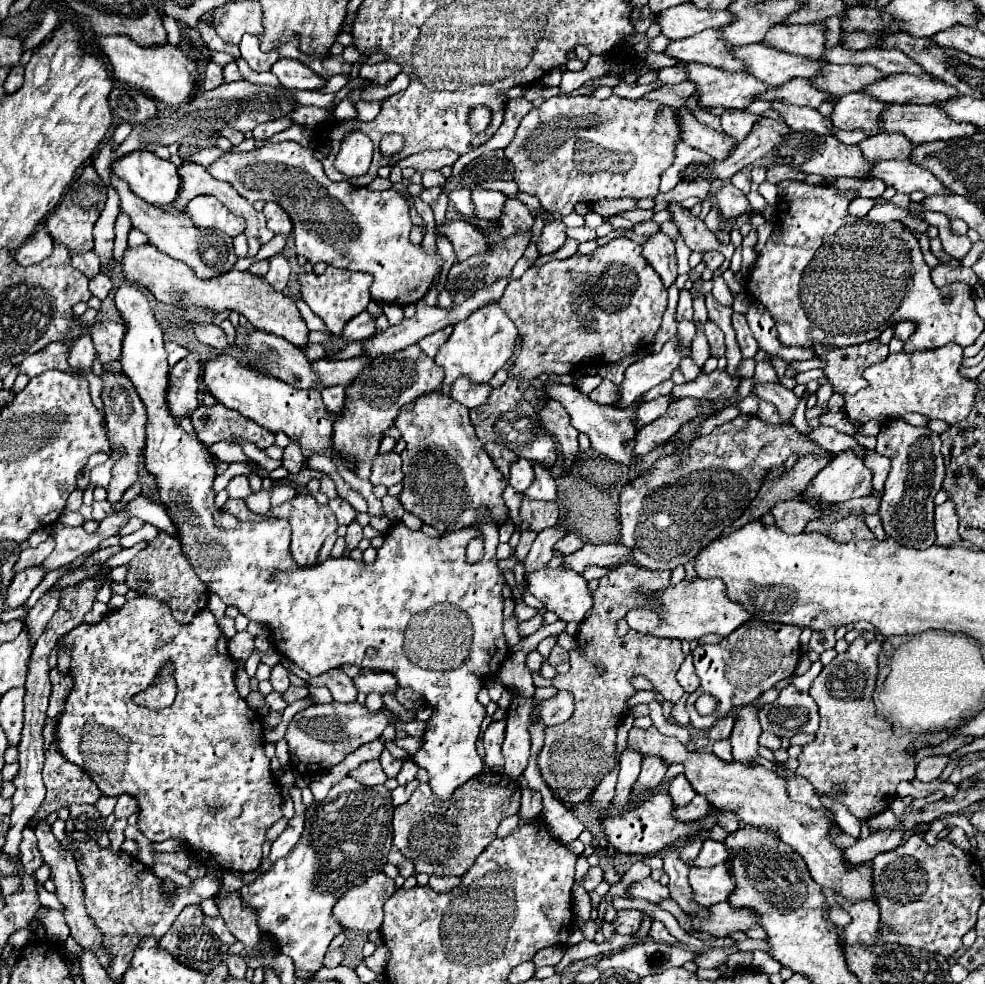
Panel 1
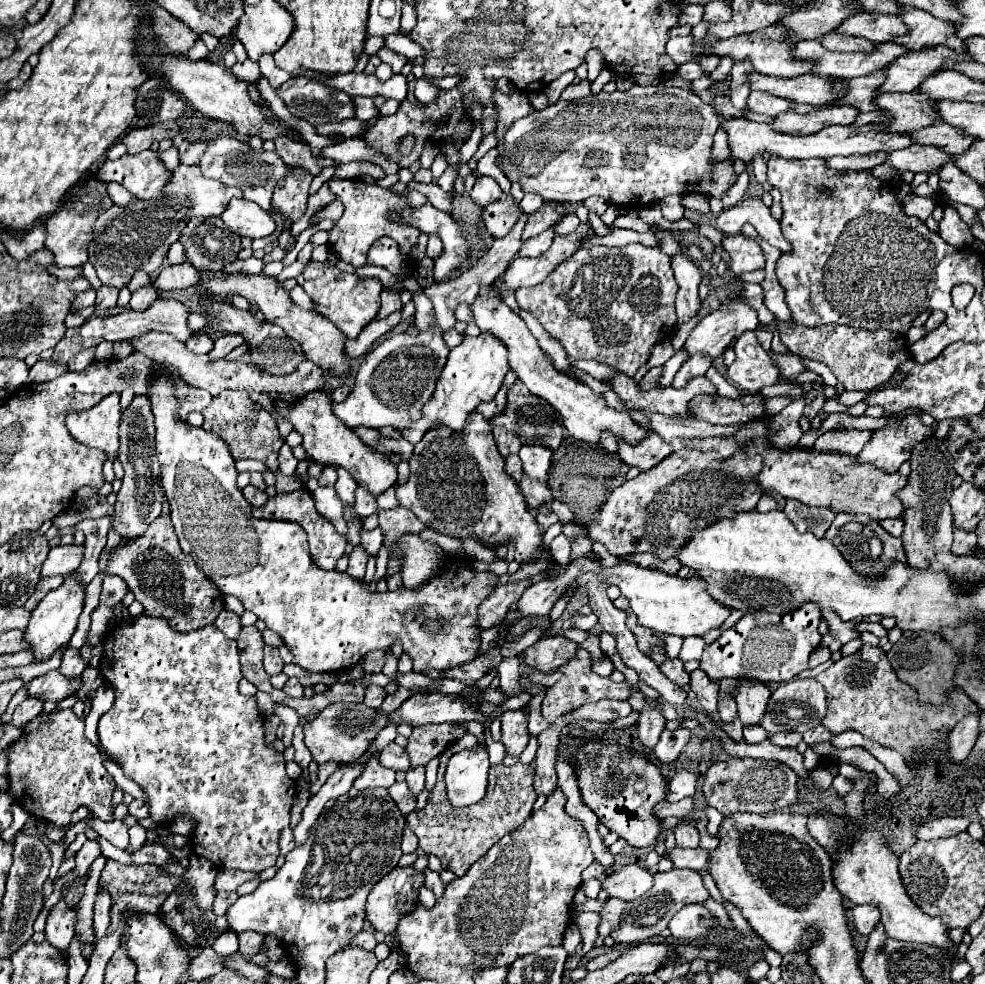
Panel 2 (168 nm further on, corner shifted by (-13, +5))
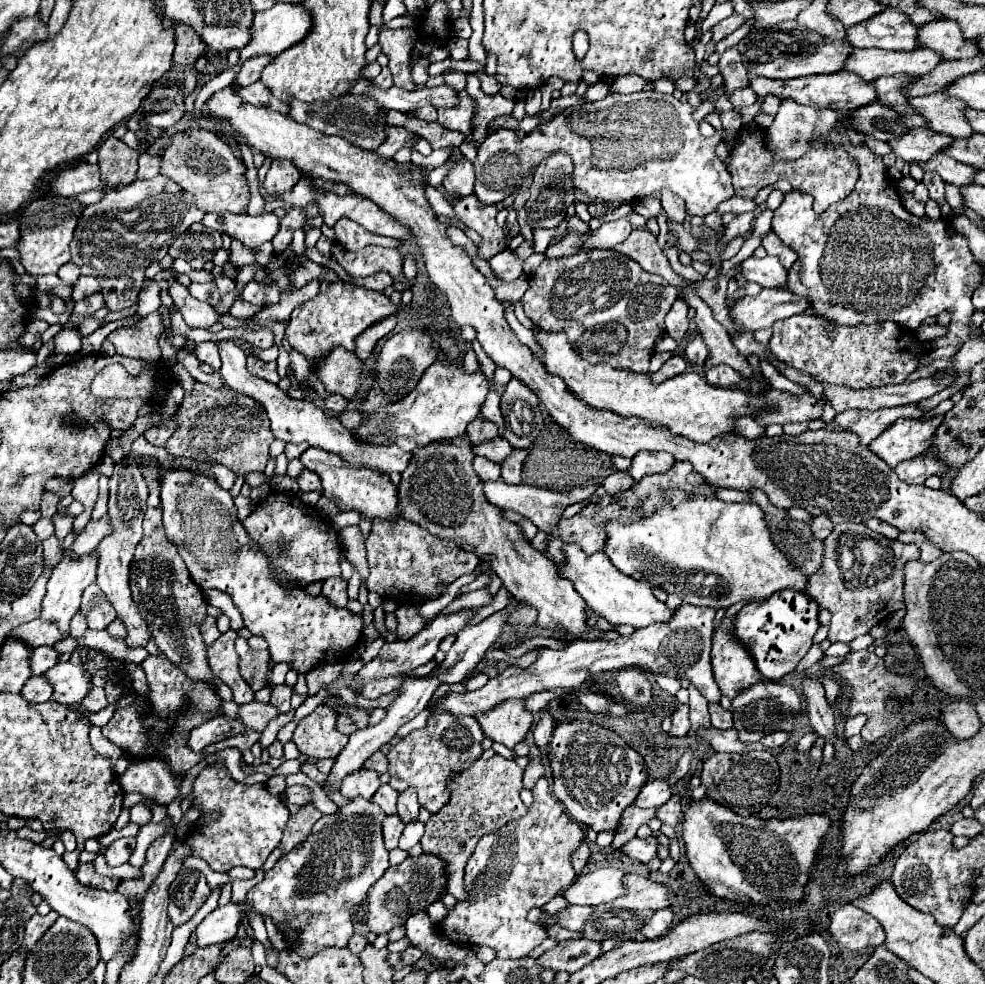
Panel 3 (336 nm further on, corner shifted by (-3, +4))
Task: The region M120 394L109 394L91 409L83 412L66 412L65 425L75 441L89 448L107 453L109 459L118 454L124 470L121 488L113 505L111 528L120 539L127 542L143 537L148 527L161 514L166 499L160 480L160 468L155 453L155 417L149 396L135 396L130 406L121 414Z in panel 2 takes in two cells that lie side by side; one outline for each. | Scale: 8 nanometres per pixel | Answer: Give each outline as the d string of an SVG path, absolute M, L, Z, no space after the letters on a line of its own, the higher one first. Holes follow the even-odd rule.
M109 394L91 409L83 412L73 410L66 412L65 425L72 438L86 447L105 451L109 459L113 459L119 450L120 396L120 394Z
M135 396L119 421L118 460L124 470L121 488L113 505L111 528L127 542L143 537L148 527L161 514L166 499L160 480L160 468L155 453L155 417L149 396Z

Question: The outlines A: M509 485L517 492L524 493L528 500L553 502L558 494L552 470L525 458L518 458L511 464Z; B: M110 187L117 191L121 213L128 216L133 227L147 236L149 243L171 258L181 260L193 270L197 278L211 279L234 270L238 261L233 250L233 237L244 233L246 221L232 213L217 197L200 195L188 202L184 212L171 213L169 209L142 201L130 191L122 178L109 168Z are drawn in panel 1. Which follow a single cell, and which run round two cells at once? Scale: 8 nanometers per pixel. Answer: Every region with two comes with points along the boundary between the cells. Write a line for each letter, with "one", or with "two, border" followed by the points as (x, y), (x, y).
A: two, border (534, 463), (532, 483), (524, 492)
B: two, border (182, 212), (195, 226), (219, 229), (232, 237)

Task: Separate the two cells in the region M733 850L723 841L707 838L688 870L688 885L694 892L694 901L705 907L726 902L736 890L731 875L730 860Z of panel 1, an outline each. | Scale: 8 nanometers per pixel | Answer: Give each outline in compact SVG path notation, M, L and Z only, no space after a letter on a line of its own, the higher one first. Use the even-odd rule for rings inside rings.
M707 838L703 842L701 850L692 866L710 868L722 863L729 864L732 854L733 850L729 849L723 841L715 841Z
M728 863L710 868L692 866L688 870L688 885L694 892L694 901L705 907L726 902L736 890Z

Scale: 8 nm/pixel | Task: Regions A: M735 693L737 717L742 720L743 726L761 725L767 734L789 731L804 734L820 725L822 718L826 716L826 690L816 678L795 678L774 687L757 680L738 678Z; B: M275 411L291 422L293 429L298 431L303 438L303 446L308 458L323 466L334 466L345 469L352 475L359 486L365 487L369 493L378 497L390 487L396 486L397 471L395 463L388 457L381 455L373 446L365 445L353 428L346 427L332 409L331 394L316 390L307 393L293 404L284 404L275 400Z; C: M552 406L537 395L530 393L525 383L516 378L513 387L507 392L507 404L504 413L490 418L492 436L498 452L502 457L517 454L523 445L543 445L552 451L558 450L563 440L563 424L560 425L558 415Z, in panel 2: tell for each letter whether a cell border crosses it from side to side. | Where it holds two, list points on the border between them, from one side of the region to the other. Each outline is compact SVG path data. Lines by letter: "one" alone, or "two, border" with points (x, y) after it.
A: two, border (772, 687), (765, 706), (759, 724)
B: one
C: two, border (493, 427), (497, 425), (509, 429), (523, 444)

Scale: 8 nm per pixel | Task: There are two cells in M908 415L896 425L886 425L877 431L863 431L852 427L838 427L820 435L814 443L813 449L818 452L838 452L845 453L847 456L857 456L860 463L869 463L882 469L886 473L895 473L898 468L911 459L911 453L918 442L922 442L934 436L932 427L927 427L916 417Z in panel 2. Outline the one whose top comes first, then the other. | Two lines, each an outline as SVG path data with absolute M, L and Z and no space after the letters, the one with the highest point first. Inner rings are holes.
M908 415L896 425L886 425L874 432L857 456L860 463L869 463L886 473L895 473L911 459L918 442L934 436L932 427L927 427L916 417Z
M838 427L820 435L813 449L818 452L838 452L847 456L858 456L875 431L863 431L852 427Z

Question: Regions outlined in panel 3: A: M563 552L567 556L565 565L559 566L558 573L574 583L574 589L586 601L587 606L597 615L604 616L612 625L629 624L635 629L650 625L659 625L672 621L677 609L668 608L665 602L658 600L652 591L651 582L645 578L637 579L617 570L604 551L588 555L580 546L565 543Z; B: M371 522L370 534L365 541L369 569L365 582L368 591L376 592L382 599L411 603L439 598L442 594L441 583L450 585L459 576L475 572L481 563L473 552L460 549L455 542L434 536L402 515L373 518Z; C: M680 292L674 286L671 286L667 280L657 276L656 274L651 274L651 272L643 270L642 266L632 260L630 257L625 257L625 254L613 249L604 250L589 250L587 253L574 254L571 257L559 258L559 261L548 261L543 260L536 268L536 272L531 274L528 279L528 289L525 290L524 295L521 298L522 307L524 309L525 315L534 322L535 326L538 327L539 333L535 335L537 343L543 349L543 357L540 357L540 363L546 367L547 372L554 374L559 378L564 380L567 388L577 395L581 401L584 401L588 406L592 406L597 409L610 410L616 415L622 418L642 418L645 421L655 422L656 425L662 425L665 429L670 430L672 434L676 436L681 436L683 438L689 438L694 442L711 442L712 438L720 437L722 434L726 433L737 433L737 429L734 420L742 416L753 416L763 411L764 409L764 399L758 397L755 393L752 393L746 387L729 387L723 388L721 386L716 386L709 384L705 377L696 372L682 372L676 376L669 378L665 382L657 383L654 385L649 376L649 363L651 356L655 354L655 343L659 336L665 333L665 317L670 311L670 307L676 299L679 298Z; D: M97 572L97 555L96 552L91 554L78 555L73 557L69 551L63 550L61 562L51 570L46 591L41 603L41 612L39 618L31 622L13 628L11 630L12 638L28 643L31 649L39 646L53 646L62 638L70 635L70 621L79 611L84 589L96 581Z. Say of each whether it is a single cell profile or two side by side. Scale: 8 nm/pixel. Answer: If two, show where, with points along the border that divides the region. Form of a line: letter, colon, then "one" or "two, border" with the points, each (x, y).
A: one
B: one
C: two, border (539, 331), (562, 332), (571, 347), (591, 363), (604, 363), (634, 372), (648, 373)
D: two, border (38, 618), (50, 621), (62, 637)

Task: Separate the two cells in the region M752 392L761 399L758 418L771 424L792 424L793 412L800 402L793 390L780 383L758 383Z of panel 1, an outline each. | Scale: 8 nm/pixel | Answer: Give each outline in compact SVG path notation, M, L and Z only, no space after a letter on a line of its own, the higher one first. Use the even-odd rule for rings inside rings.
M758 383L753 391L761 401L770 402L777 407L779 417L783 419L784 424L791 425L793 412L800 402L800 399L793 390L785 388L780 383Z
M760 401L757 410L757 417L761 418L764 422L770 422L771 424L783 423L783 419L779 417L777 412L777 407L767 401Z

